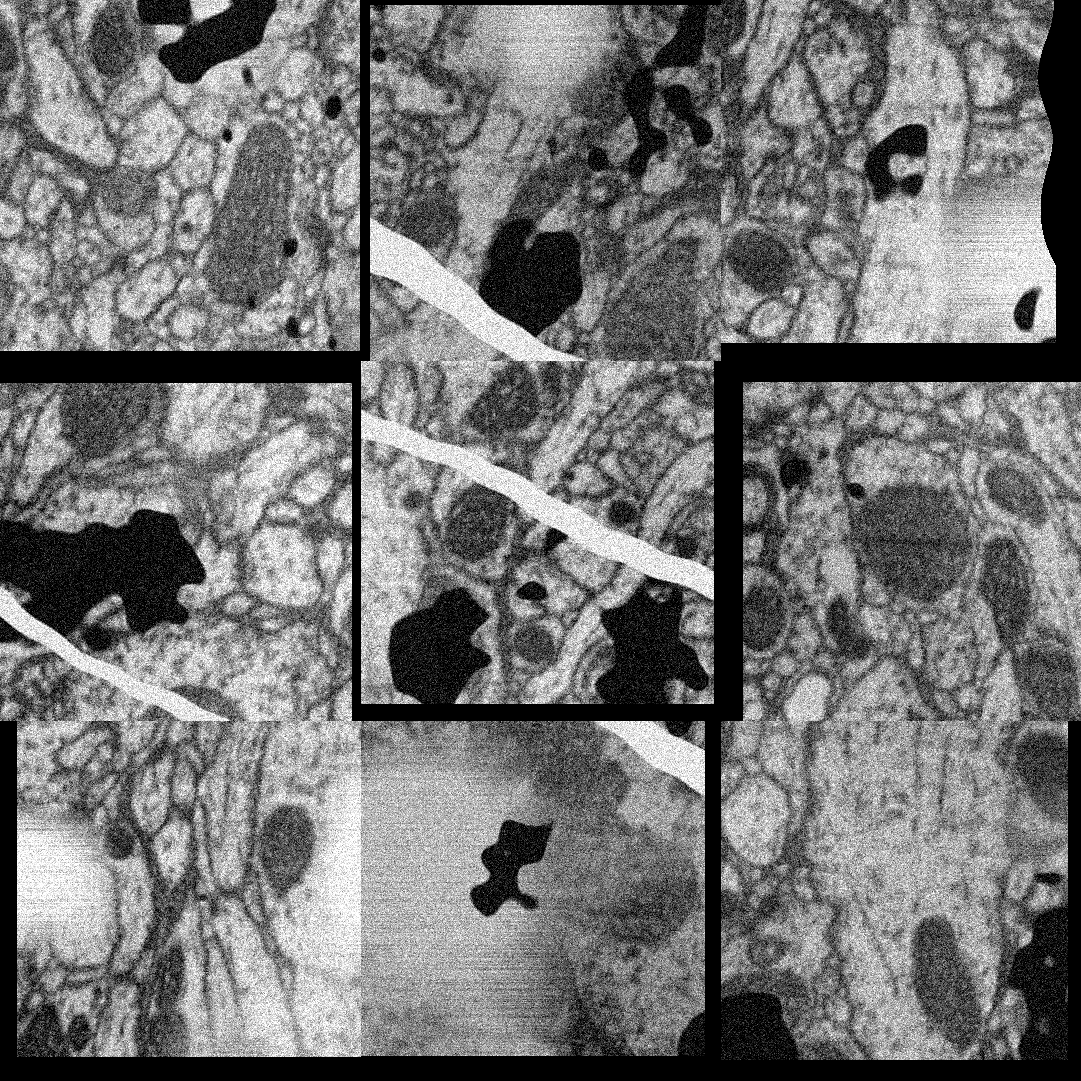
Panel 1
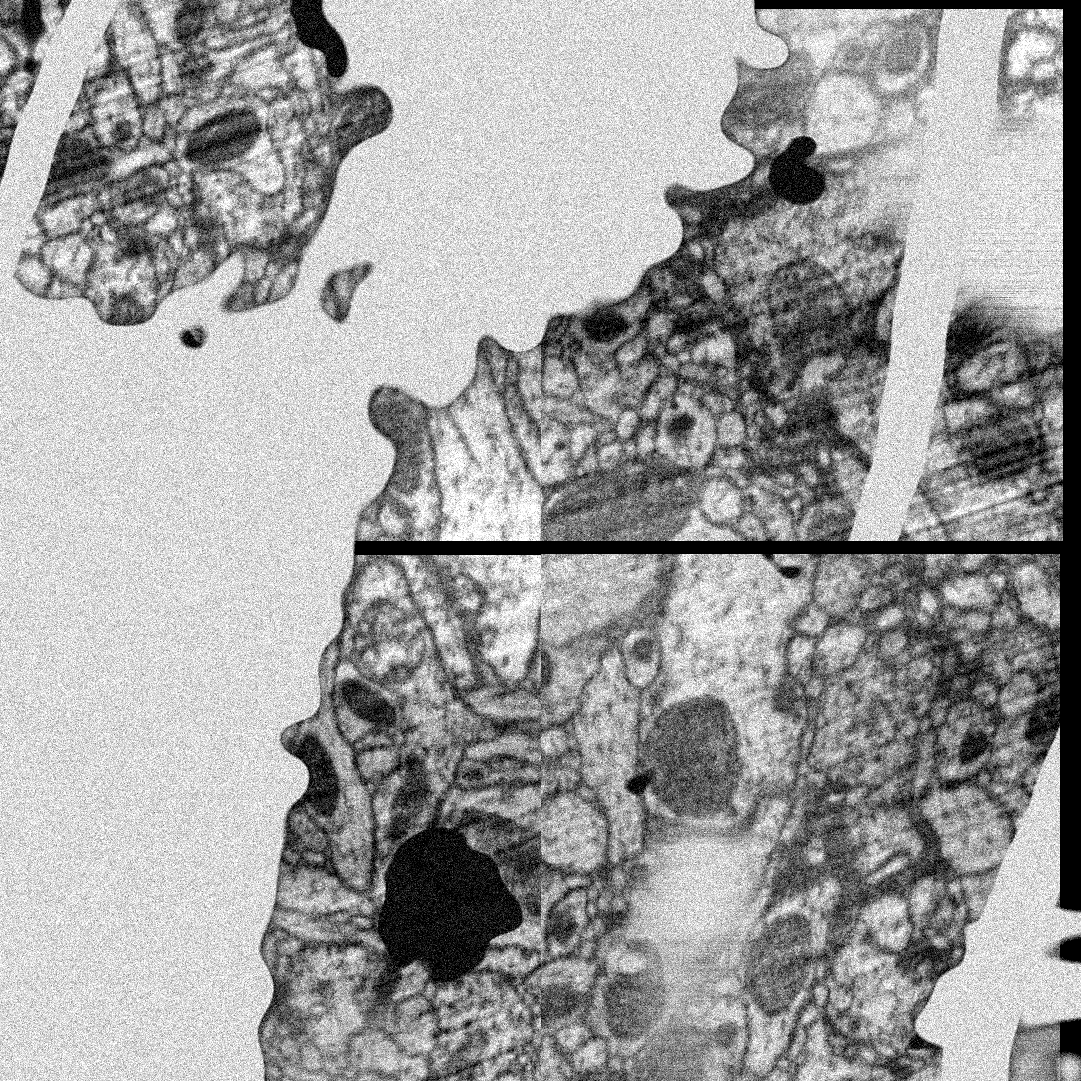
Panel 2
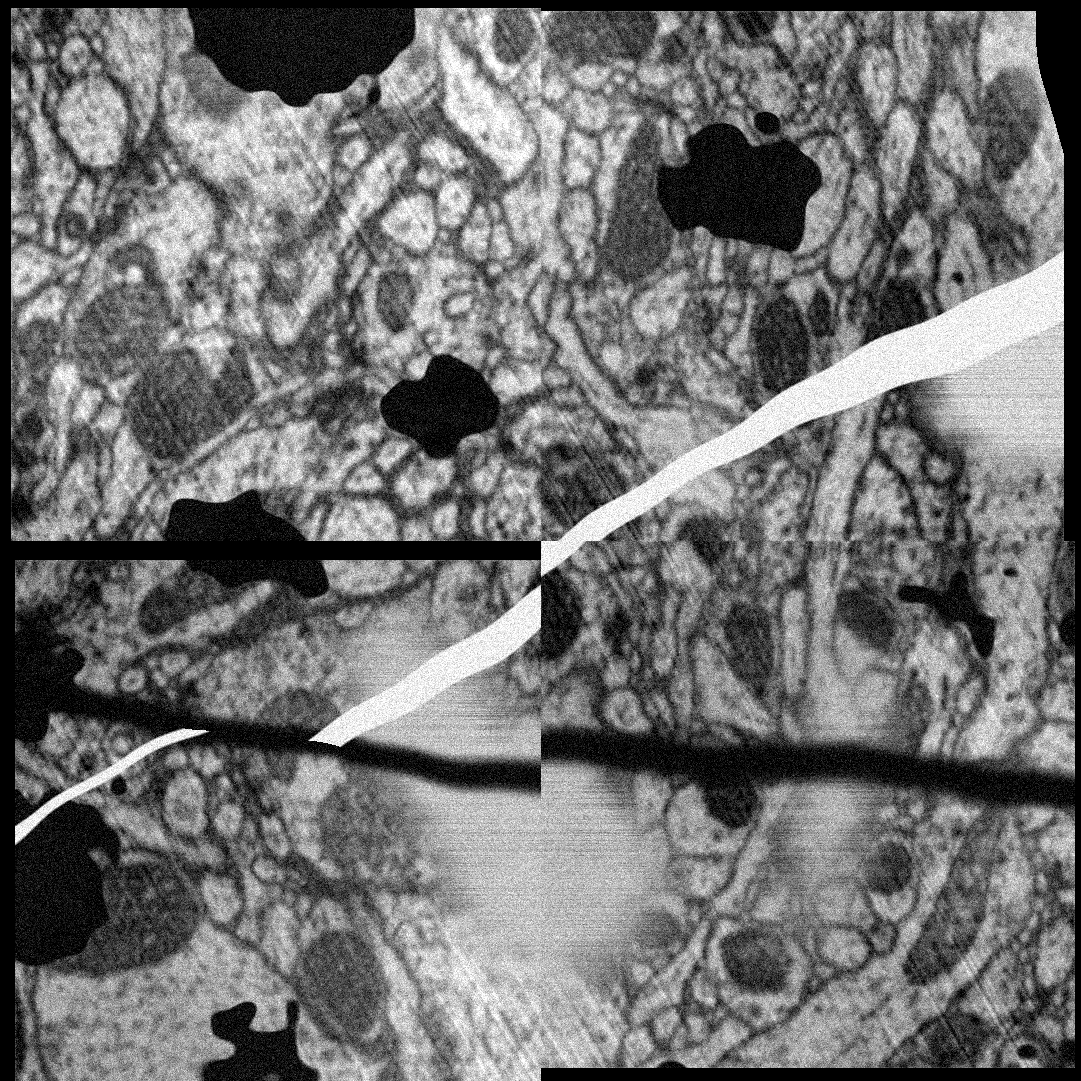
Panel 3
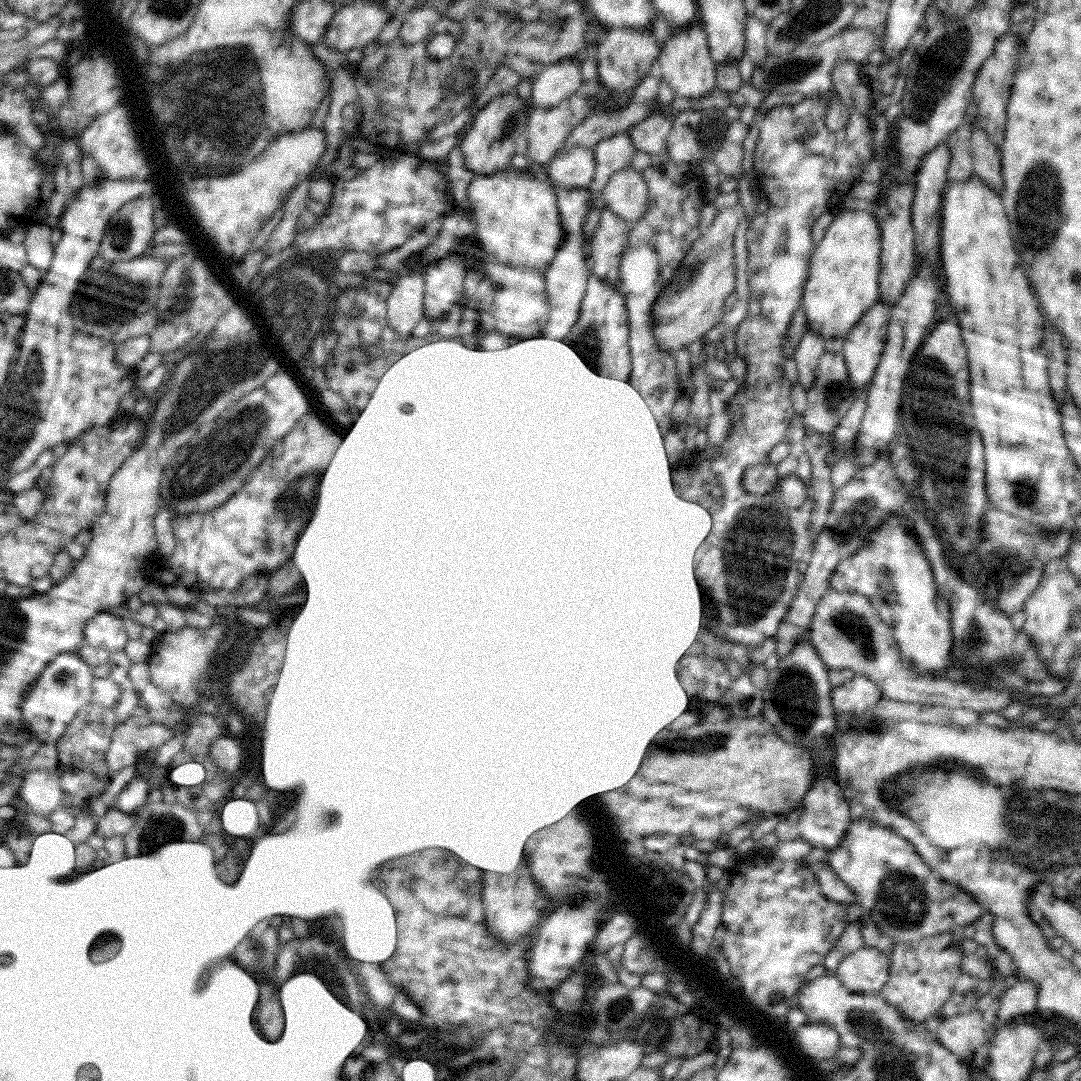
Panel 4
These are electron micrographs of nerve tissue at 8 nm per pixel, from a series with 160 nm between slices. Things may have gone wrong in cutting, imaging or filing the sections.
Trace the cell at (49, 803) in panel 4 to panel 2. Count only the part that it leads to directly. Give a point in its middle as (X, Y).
(559, 380)

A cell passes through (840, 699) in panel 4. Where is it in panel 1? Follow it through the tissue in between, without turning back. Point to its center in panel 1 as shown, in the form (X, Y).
(772, 321)

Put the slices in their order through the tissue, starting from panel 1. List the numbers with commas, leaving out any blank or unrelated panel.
1, 3, 2, 4

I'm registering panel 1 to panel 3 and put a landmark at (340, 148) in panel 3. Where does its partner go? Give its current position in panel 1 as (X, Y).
(994, 875)

